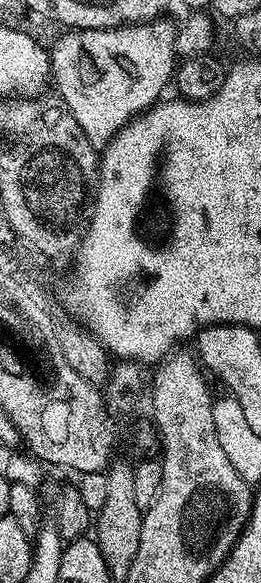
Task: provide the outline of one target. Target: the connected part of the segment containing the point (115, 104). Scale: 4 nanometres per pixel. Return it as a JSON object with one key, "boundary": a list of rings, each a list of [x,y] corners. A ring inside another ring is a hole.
{"boundary":[[[156,19],[141,25],[119,25],[116,29],[72,29],[64,32],[65,35],[56,41],[55,46],[50,46],[51,77],[53,85],[59,88],[57,96],[73,115],[73,119],[77,119],[77,127],[81,127],[91,145],[106,147],[127,126],[128,121],[156,104],[164,96],[163,88],[172,84],[177,66],[177,25],[167,20]]]}

